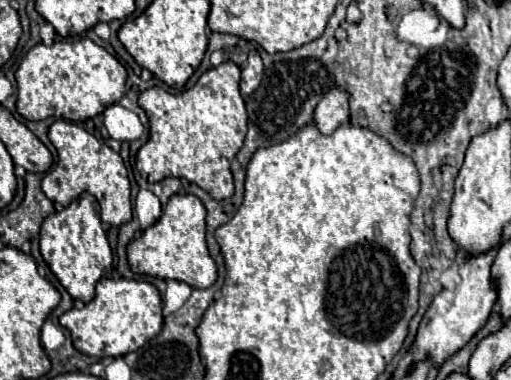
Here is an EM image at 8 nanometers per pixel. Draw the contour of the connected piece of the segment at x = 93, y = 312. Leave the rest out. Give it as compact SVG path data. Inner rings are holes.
M109 279L97 283L97 295L83 309L69 309L59 317L59 323L69 329L77 351L91 357L123 357L151 341L163 327L163 301L155 285L137 279Z

